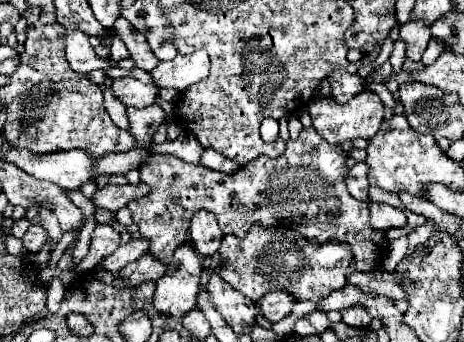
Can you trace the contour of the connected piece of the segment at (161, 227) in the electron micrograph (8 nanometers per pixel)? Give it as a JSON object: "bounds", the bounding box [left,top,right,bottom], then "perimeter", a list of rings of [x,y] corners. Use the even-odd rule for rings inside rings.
{"bounds":[129,126,389,272],"perimeter":[[[313,126],[303,128],[297,140],[287,140],[285,158],[259,156],[235,174],[223,174],[203,166],[183,162],[171,154],[153,154],[151,166],[143,166],[141,180],[151,186],[145,198],[129,202],[133,220],[139,224],[141,236],[151,238],[151,252],[169,264],[177,246],[187,240],[187,228],[195,210],[211,210],[217,214],[223,234],[243,236],[255,222],[265,226],[287,224],[299,226],[301,236],[311,242],[341,240],[349,242],[359,272],[371,272],[389,244],[385,234],[371,230],[367,222],[367,202],[355,200],[345,188],[347,154],[341,146],[325,142]]]}

